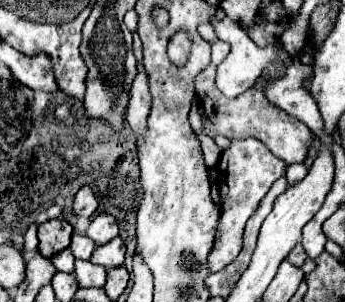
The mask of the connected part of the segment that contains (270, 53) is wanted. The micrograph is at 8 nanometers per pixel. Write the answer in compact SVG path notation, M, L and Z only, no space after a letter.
M213 18L211 24L213 24L219 40L225 40L225 42L231 44L229 56L227 56L227 58L223 60L223 64L219 64L219 68L217 68L217 88L219 88L225 96L229 96L229 98L239 96L239 94L243 94L247 88L251 88L251 86L255 84L255 80L261 76L263 69L269 66L276 58L281 57L285 67L288 67L292 63L292 57L285 52L281 46L277 46L277 44L269 44L269 46L265 46L265 48L255 46L255 42L249 38L249 34L247 34L239 24L231 22L229 18L225 18L225 20L221 20L221 22L219 22L217 18Z

